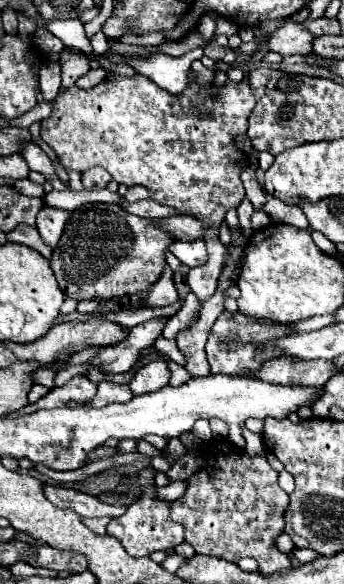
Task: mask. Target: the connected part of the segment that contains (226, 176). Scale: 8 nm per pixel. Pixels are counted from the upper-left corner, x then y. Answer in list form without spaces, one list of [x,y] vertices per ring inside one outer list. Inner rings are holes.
[[[189,70],[187,82],[189,86],[181,94],[169,94],[141,74],[109,74],[101,84],[89,90],[69,86],[65,90],[59,90],[55,96],[53,114],[41,120],[41,138],[55,150],[65,168],[85,172],[87,168],[103,166],[117,184],[145,186],[155,202],[173,206],[179,214],[199,218],[199,222],[207,222],[207,226],[211,226],[211,230],[207,230],[203,236],[209,260],[205,265],[191,268],[187,274],[189,288],[203,302],[217,290],[217,278],[225,262],[225,246],[219,240],[219,224],[225,220],[227,210],[237,208],[245,198],[239,174],[249,166],[249,156],[235,146],[235,138],[237,134],[247,132],[247,118],[255,108],[255,98],[247,80],[239,84],[227,80],[219,88],[219,96],[213,96],[213,86],[203,88],[197,84],[193,70]]]

